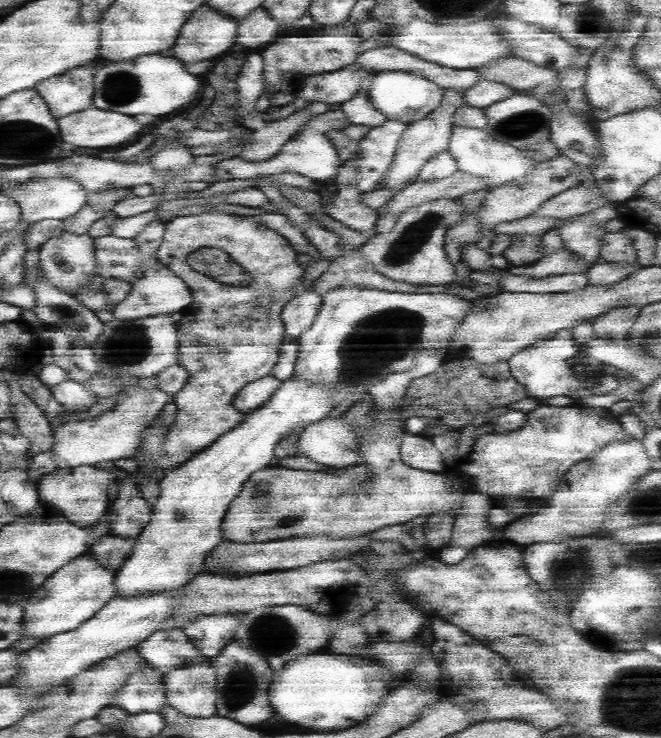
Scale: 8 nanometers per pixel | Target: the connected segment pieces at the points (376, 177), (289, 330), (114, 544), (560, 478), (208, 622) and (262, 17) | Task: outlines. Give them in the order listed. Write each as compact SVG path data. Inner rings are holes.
M388 120L378 128L370 128L370 132L360 140L362 154L352 164L358 168L358 180L354 186L362 194L384 190L384 178L394 164L398 144L408 126L410 124L406 122Z
M306 290L302 296L296 296L290 300L282 310L282 322L286 326L286 336L300 338L310 326L314 324L324 298L314 294L312 290Z
M110 534L108 538L90 546L92 550L90 558L94 558L100 568L118 572L122 564L128 560L130 552L134 552L134 546L136 546L136 540L126 540L126 538Z
M538 406L536 410L528 412L528 422L526 422L524 428L520 428L520 430L516 430L516 432L508 432L508 434L488 434L488 436L480 436L480 438L476 440L474 450L470 452L470 456L466 456L462 468L456 468L456 470L462 470L464 474L468 474L468 478L474 478L474 480L476 480L476 488L474 488L474 490L478 490L478 492L482 492L482 494L518 494L518 496L526 496L526 498L530 498L530 496L532 496L532 498L542 498L542 496L548 496L548 494L556 494L556 490L560 488L560 484L566 484L566 476L568 476L568 472L572 472L572 464L582 462L582 460L586 460L588 456L592 458L592 456L596 454L596 450L600 452L600 450L608 448L608 444L628 442L628 440L634 440L634 438L622 428L622 424L618 422L618 418L614 418L608 410L602 410L602 414L598 414L598 408L584 408L584 406L582 406L582 408L574 408L574 406L564 406L564 408Z
M204 616L192 622L184 632L204 658L216 658L228 644L236 640L236 616Z
M258 8L256 12L252 12L250 16L238 22L238 42L250 48L258 44L274 42L274 38L282 28L284 26L272 14L268 14L268 10Z

